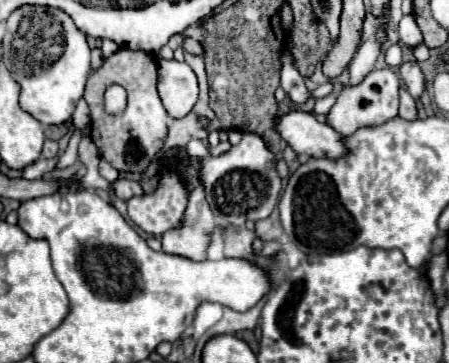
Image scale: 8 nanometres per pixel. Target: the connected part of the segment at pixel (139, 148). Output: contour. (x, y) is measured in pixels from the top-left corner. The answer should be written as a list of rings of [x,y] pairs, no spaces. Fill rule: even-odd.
[[[117,50],[105,58],[99,70],[91,72],[83,98],[91,108],[91,140],[99,148],[101,158],[119,172],[143,172],[167,138],[167,112],[157,94],[157,60],[147,52]],[[113,82],[121,84],[129,94],[127,108],[119,116],[109,116],[103,110],[103,92]]]

